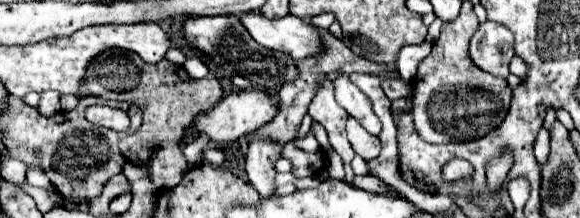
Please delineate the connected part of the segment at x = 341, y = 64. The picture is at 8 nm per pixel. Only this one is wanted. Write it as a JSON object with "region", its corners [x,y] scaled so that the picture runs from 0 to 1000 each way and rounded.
{"region":[[[555,138],[555,165],[559,165],[559,202],[562,202],[562,239],[555,257],[541,257],[541,266],[528,266],[528,275],[517,275],[510,294],[514,312],[514,358],[507,376],[497,376],[486,394],[483,431],[479,431],[479,459],[486,459],[486,514],[479,514],[479,541],[472,541],[466,569],[459,569],[455,587],[448,587],[445,606],[431,615],[428,642],[434,633],[452,633],[452,642],[466,642],[466,651],[476,651],[483,670],[503,651],[510,633],[510,606],[517,587],[517,560],[524,541],[524,523],[531,514],[531,477],[534,459],[541,450],[548,394],[559,376],[559,367],[579,367],[586,339],[607,339],[607,330],[628,330],[628,339],[645,339],[645,349],[655,349],[659,330],[666,330],[669,312],[662,294],[648,294],[648,284],[638,284],[631,266],[621,266],[614,248],[607,248],[607,229],[600,229],[593,211],[590,183],[576,174],[566,138]]]}

